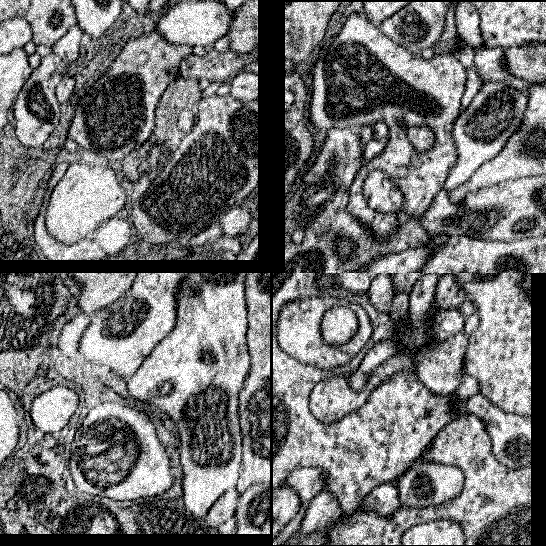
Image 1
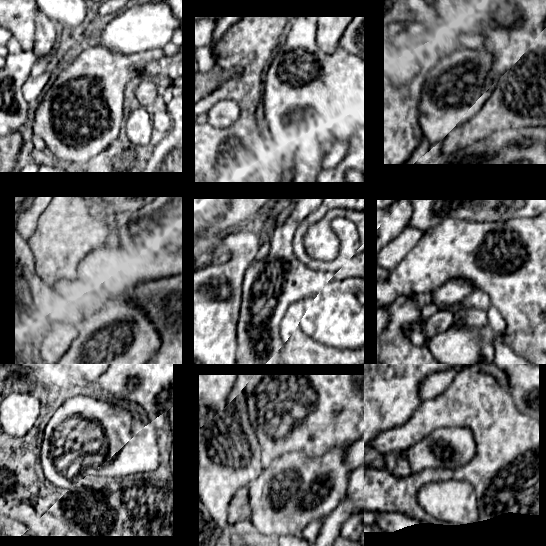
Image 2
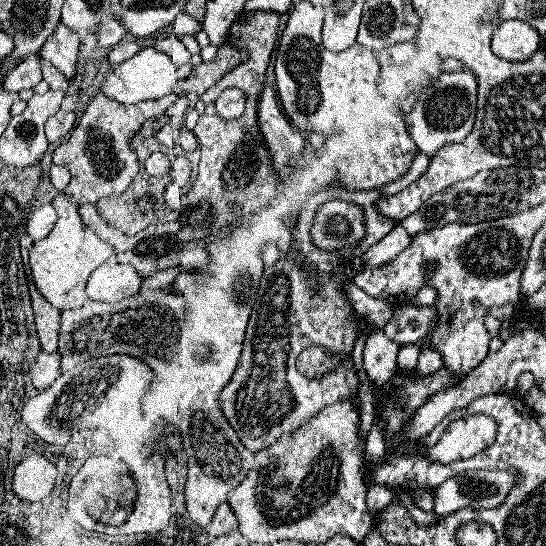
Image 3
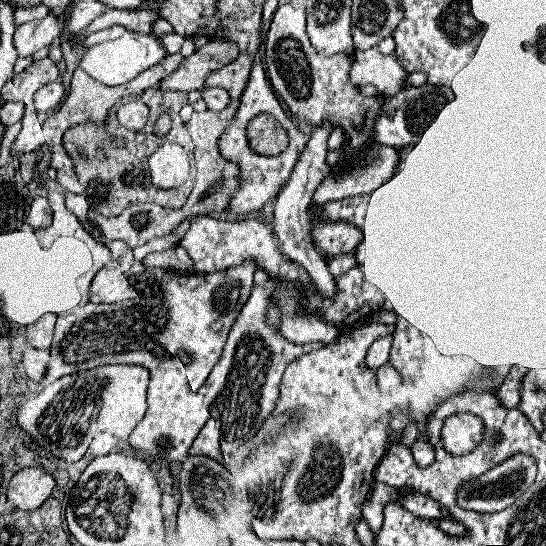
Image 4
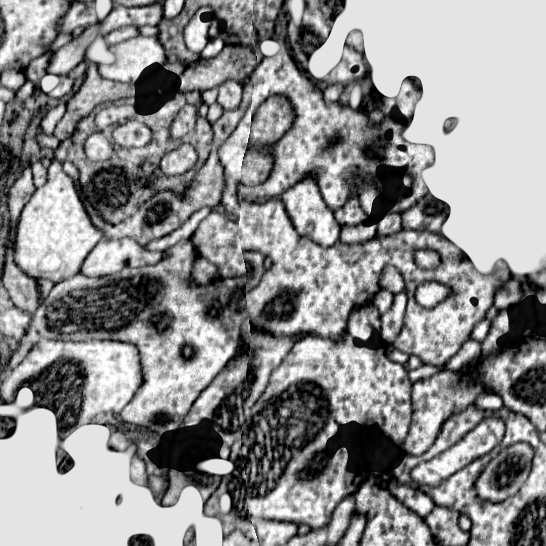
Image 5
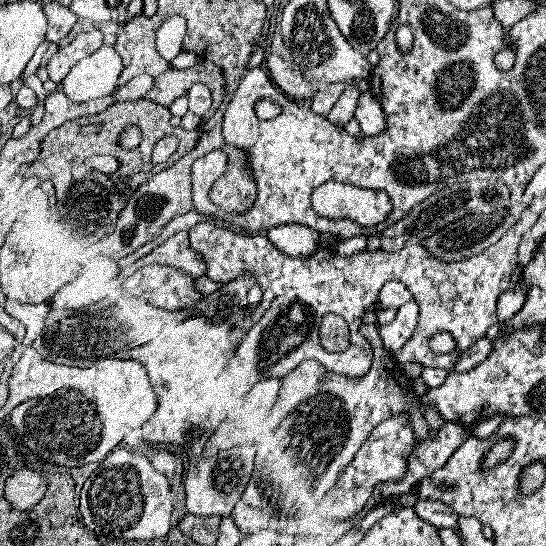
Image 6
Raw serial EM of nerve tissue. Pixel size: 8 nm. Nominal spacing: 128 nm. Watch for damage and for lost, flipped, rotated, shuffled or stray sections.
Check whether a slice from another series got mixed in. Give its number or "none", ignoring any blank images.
none

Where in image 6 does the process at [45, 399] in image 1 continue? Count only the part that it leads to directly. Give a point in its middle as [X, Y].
[25, 488]

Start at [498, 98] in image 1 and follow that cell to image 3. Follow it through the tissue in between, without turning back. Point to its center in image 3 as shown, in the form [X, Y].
[448, 111]

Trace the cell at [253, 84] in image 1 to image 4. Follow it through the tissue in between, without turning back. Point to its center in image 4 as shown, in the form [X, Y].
[218, 99]

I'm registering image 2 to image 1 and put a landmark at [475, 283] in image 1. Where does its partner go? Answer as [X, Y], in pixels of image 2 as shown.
[498, 267]

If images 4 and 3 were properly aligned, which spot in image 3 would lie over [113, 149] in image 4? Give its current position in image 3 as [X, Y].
[119, 175]

